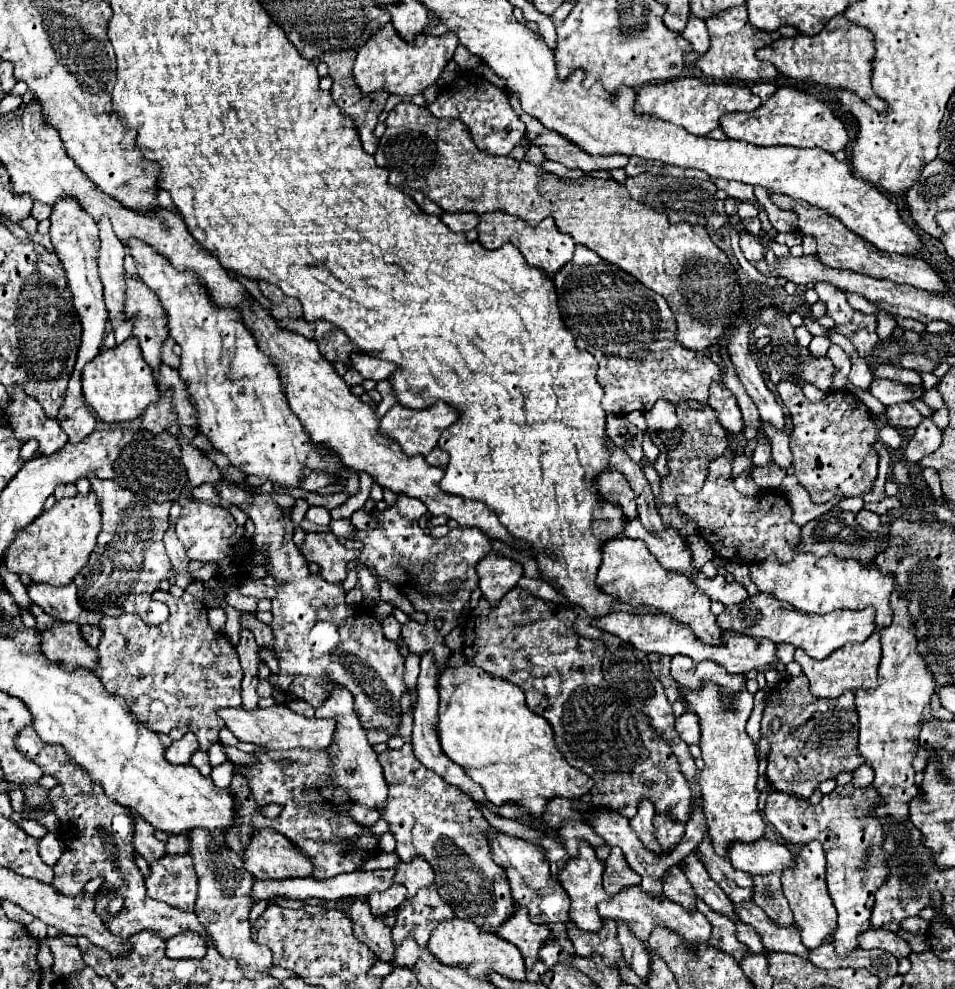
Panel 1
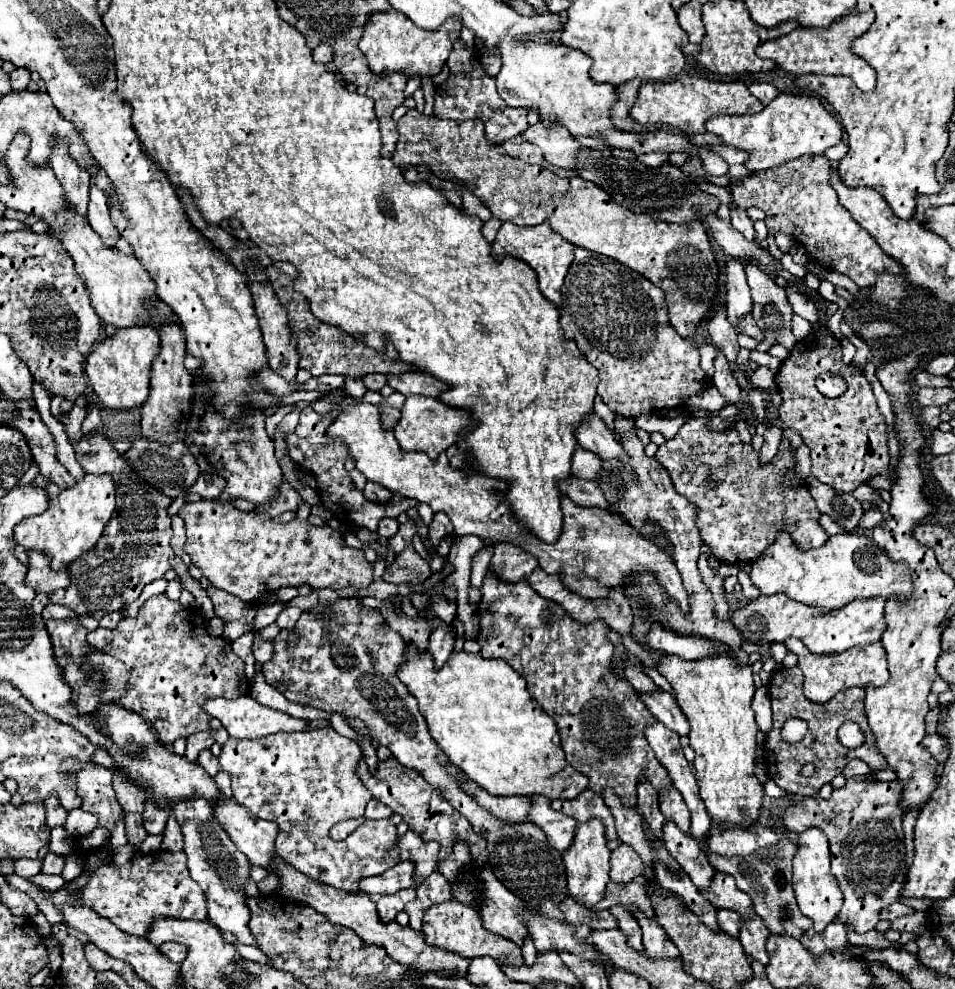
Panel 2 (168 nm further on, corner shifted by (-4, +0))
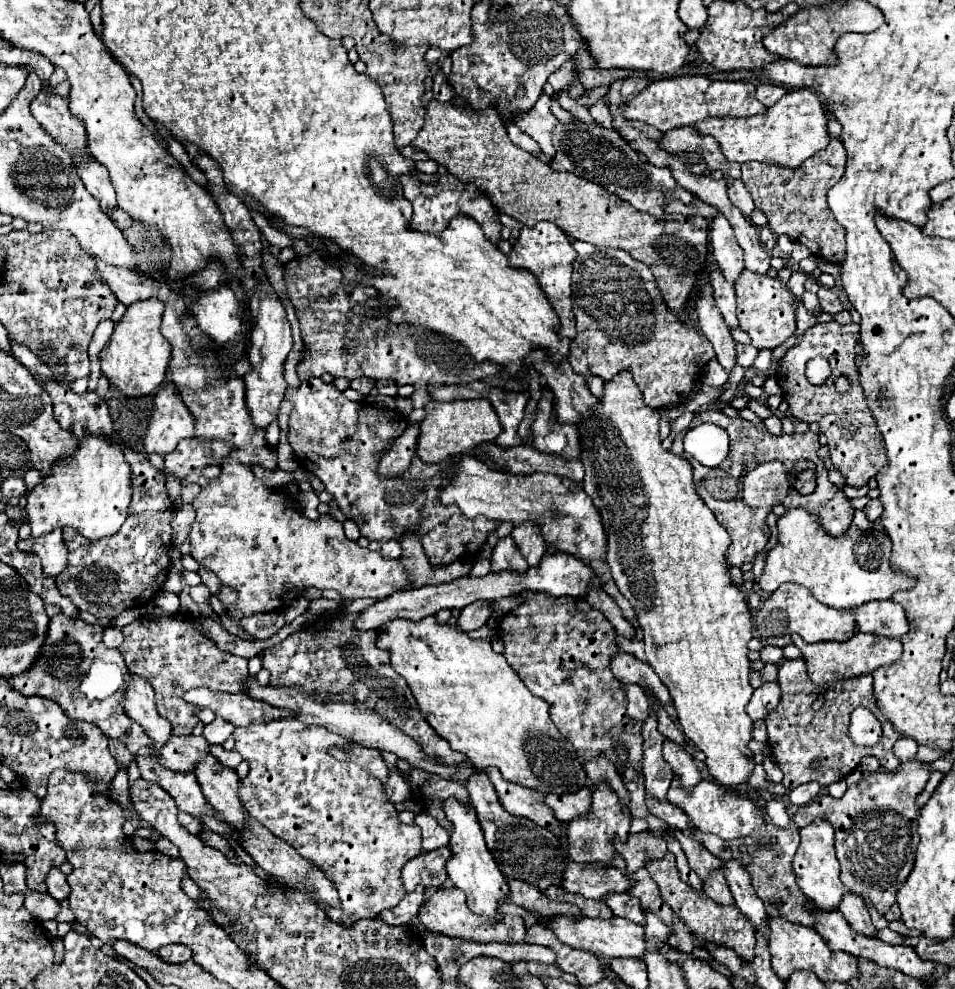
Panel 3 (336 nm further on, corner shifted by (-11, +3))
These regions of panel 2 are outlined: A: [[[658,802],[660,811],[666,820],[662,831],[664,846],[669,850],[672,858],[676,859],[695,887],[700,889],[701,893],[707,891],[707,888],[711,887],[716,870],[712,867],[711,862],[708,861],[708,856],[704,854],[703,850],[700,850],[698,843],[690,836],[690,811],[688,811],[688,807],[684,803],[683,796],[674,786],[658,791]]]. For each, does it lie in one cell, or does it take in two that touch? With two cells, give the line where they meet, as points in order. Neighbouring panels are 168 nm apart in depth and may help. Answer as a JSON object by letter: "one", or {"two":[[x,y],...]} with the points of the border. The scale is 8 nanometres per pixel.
{"A":{"two":[[666,822],[673,822],[685,834],[689,834]]}}

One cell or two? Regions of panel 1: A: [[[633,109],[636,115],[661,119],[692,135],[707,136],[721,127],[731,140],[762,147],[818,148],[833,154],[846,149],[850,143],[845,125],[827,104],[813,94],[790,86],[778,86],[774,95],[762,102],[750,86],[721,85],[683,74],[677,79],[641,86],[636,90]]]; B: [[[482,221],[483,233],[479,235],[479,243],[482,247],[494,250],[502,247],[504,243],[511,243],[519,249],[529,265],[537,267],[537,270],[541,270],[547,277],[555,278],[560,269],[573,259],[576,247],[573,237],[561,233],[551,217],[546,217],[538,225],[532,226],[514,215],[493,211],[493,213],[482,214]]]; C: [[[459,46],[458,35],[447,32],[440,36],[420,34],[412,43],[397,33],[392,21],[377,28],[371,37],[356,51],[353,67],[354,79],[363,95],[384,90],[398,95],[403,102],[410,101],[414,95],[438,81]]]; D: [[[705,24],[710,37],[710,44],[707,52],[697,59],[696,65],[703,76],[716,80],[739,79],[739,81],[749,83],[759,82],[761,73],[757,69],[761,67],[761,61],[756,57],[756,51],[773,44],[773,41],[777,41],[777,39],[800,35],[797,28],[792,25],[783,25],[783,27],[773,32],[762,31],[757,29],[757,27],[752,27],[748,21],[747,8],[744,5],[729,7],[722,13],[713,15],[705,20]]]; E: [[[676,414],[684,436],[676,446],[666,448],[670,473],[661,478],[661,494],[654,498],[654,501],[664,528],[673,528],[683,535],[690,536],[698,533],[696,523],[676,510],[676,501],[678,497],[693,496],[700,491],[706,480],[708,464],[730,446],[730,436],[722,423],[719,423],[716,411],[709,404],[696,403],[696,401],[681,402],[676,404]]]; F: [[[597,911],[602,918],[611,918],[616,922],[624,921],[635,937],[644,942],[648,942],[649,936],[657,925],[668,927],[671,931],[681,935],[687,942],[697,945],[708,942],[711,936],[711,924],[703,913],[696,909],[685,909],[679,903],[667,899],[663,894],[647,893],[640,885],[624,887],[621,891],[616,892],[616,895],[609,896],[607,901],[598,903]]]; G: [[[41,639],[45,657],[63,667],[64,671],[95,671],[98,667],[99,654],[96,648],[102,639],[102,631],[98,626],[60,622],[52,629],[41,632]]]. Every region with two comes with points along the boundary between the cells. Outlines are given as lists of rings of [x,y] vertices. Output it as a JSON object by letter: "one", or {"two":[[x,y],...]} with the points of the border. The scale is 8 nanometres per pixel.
{"A":{"two":[[762,102],[753,110],[727,112],[719,120],[720,126]]},"B":"one","C":"one","D":"one","E":"one","F":"one","G":{"two":[[80,626],[79,630],[82,638],[95,648]]}}

